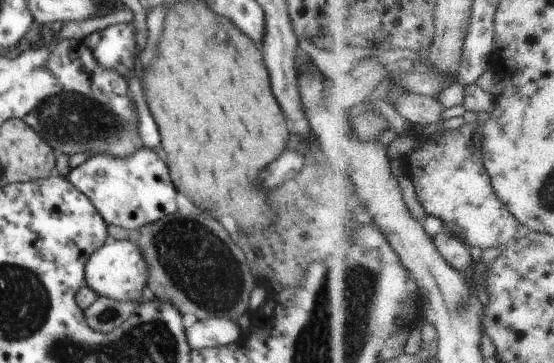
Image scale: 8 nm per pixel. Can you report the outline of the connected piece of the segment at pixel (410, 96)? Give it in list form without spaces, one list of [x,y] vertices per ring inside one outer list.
[[[406,93],[397,100],[394,108],[414,124],[424,124],[425,121],[441,124],[442,114],[446,112],[447,106],[432,94]]]

